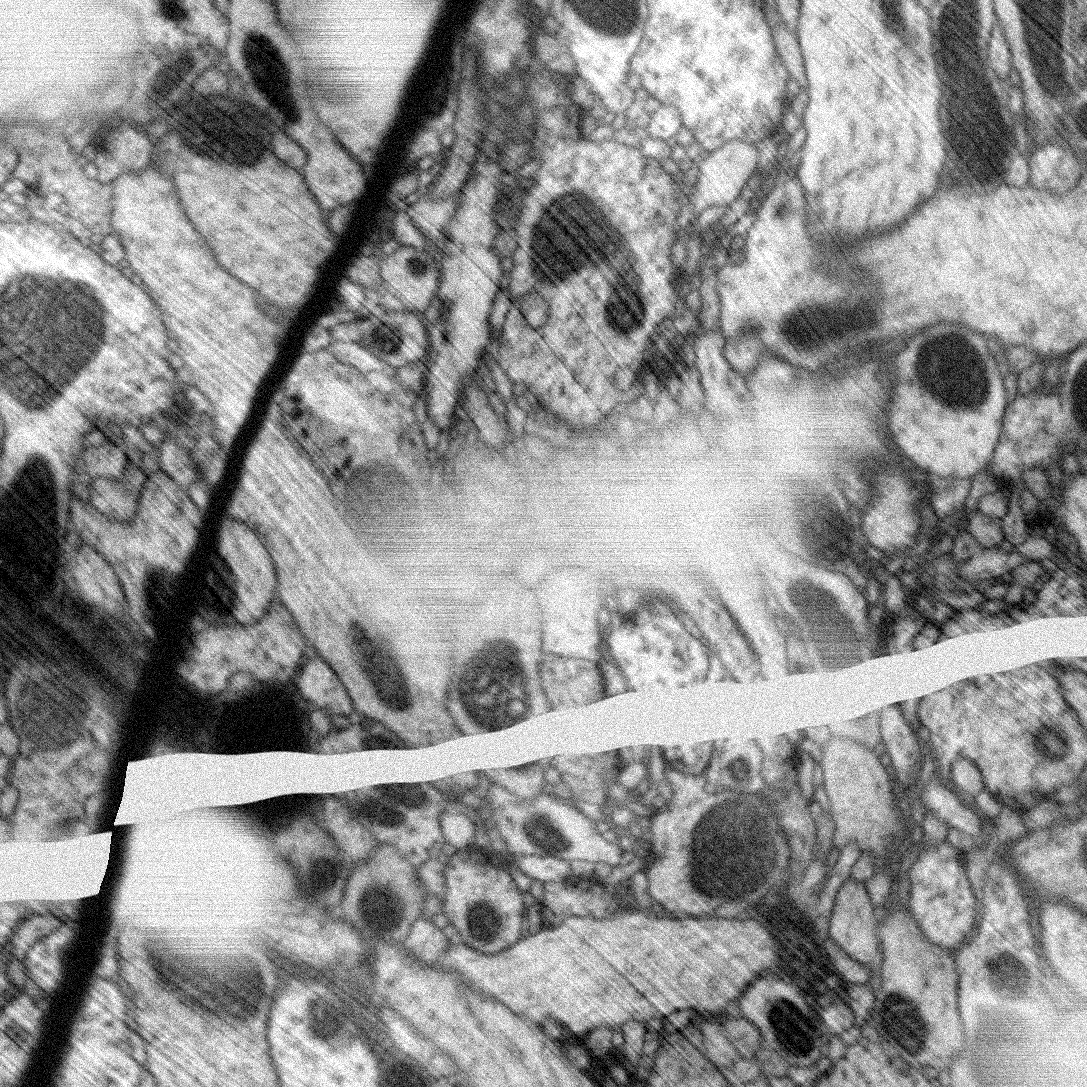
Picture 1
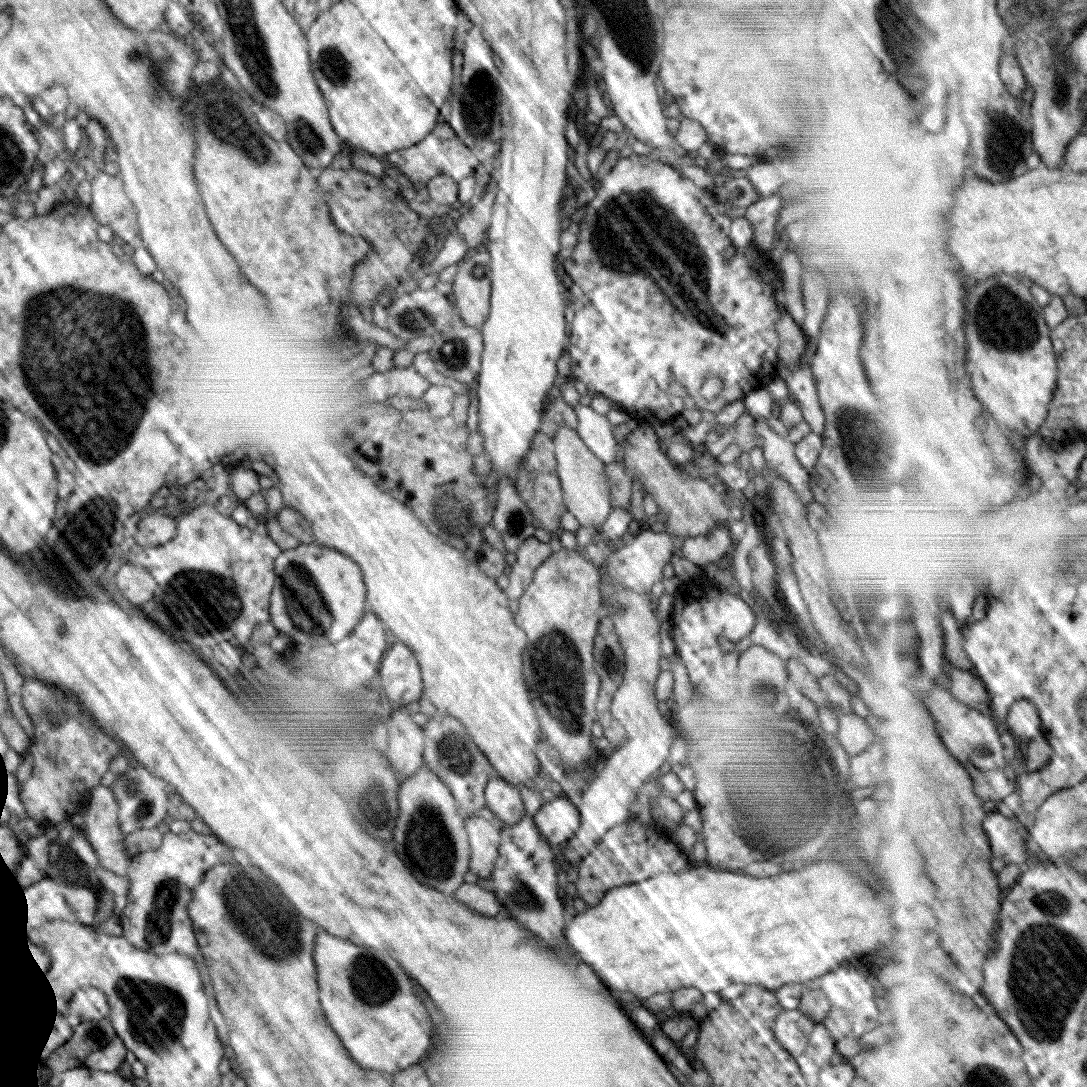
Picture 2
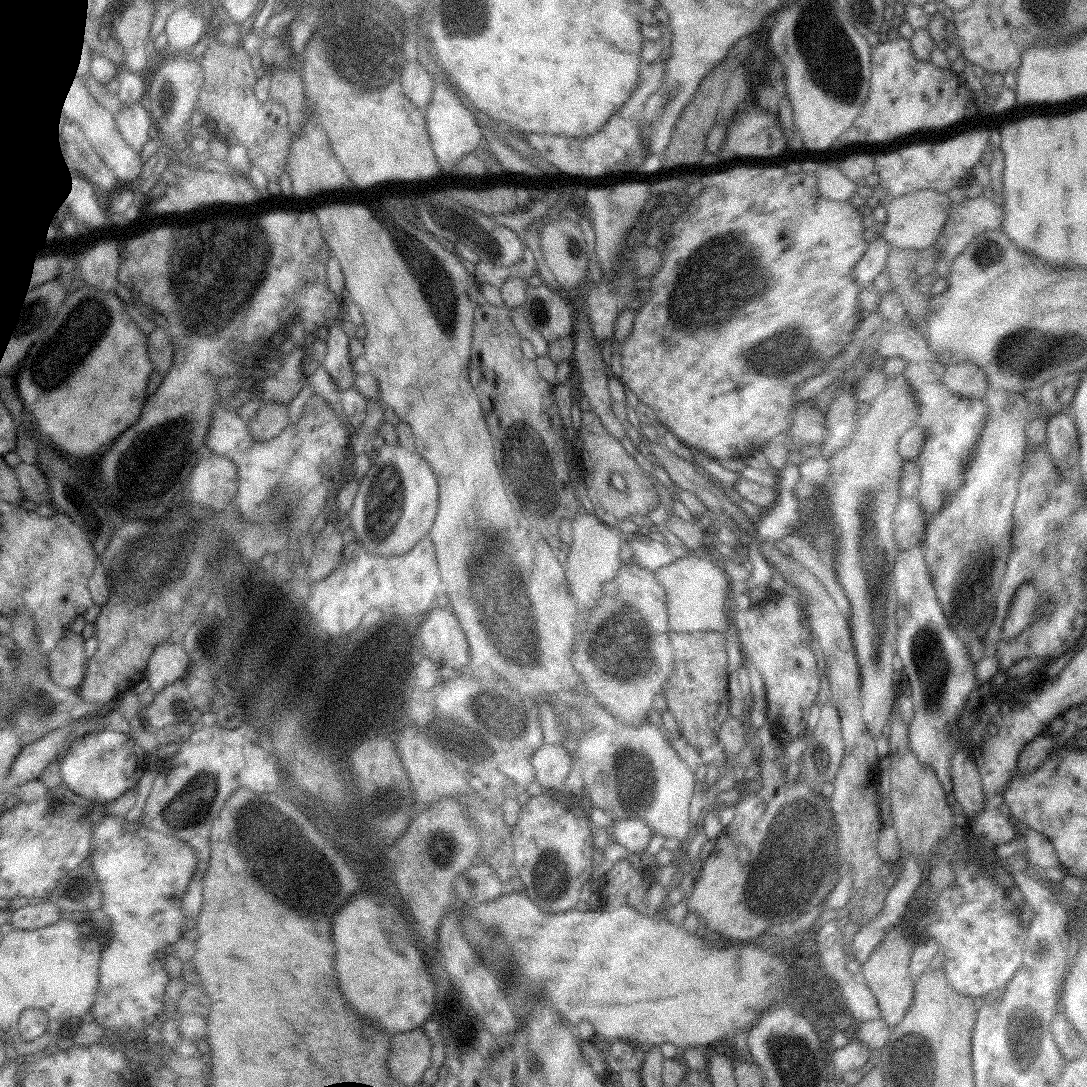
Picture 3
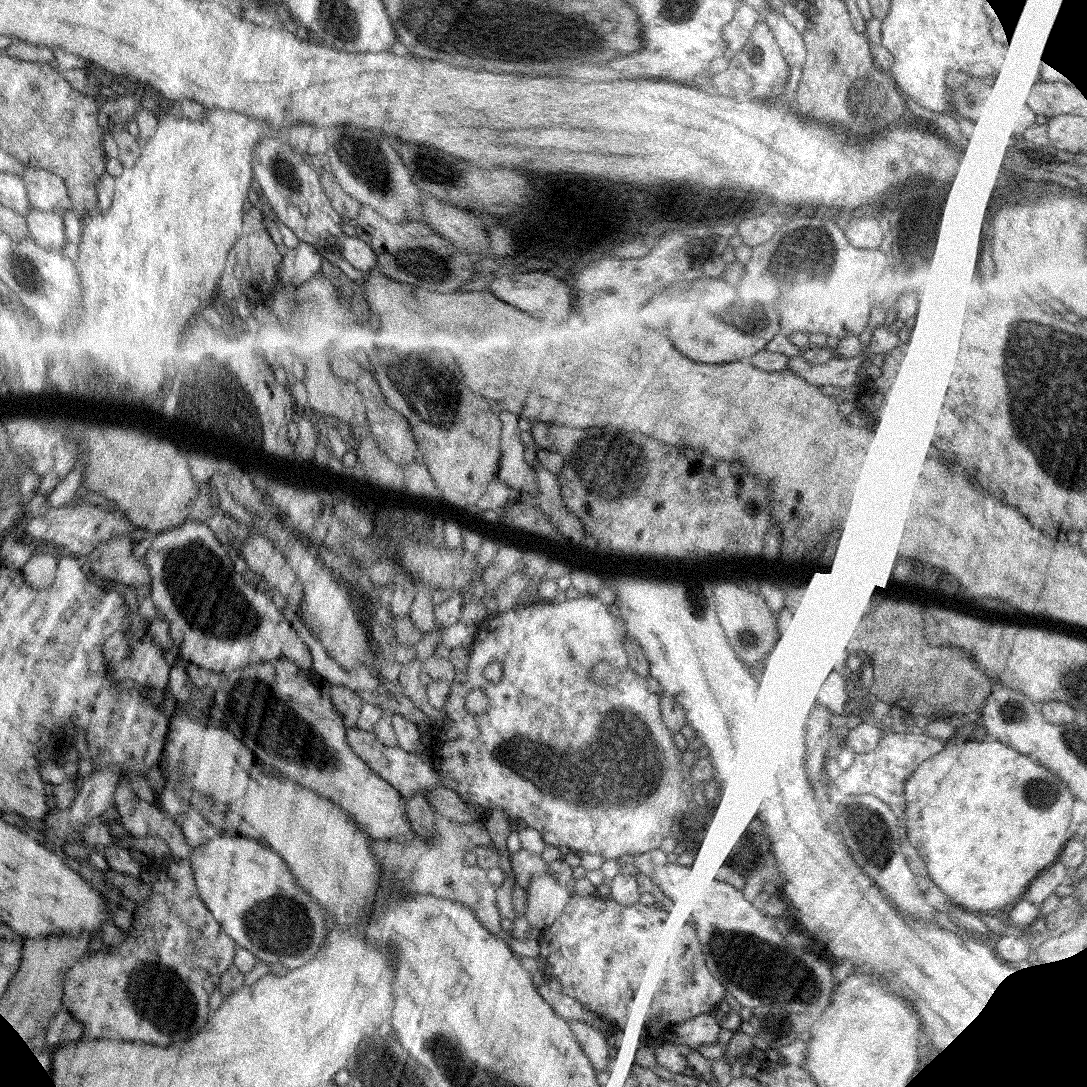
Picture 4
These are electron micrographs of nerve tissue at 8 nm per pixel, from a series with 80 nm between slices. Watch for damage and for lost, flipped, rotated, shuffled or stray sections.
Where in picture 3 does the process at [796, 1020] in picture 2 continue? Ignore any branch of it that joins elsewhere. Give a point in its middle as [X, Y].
[721, 1073]

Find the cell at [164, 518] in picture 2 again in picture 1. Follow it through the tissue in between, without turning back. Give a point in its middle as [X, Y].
[114, 502]

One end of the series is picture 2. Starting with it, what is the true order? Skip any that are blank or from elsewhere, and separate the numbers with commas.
2, 4, 1, 3

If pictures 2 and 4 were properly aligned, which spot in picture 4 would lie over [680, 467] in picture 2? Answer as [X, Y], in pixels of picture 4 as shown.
[441, 600]

